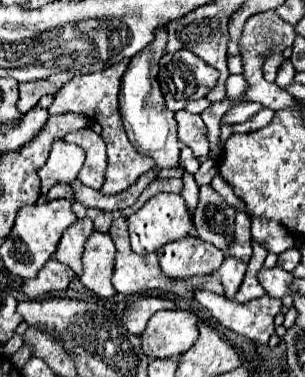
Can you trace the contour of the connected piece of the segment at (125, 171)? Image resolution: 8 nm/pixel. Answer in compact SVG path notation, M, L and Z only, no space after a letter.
M123 59L121 63L117 63L115 67L107 67L103 71L91 73L91 75L75 75L57 95L53 105L49 107L49 113L67 113L67 111L75 111L81 115L85 115L89 119L94 120L103 127L101 137L107 145L107 173L105 173L105 183L103 183L103 193L113 195L119 193L123 189L127 189L129 185L135 183L135 179L143 173L147 173L155 161L143 153L139 153L137 149L133 149L131 141L125 135L125 127L121 121L121 113L119 113L119 103L117 103L117 95L119 95L119 85L121 85L121 77L125 73L129 65L129 59Z

